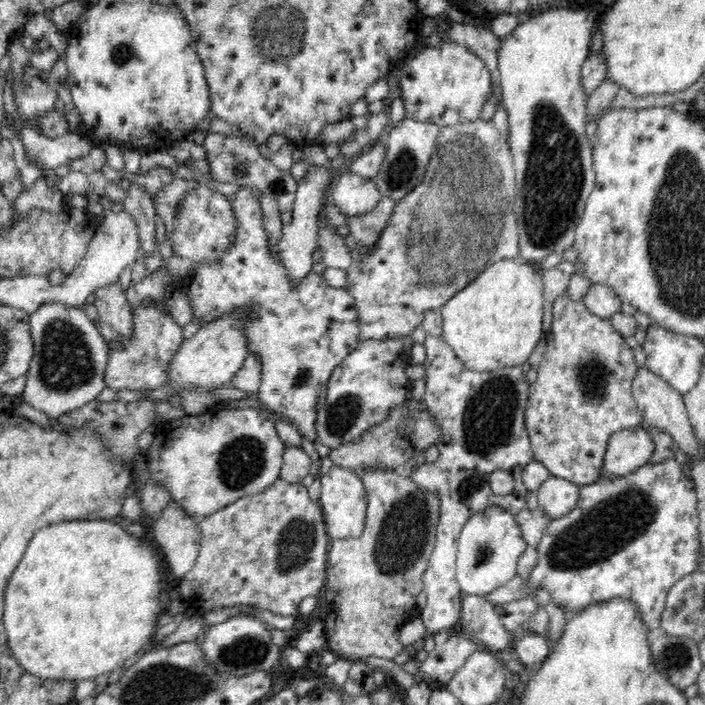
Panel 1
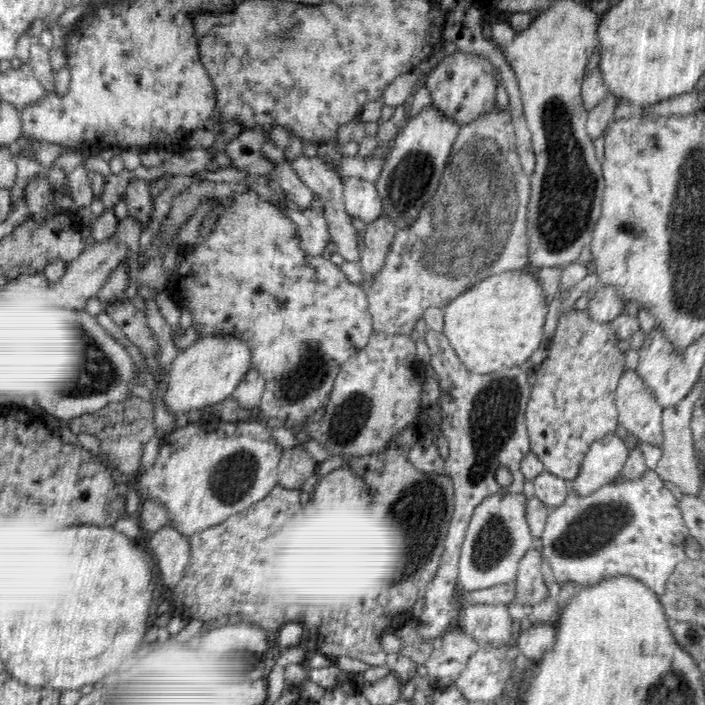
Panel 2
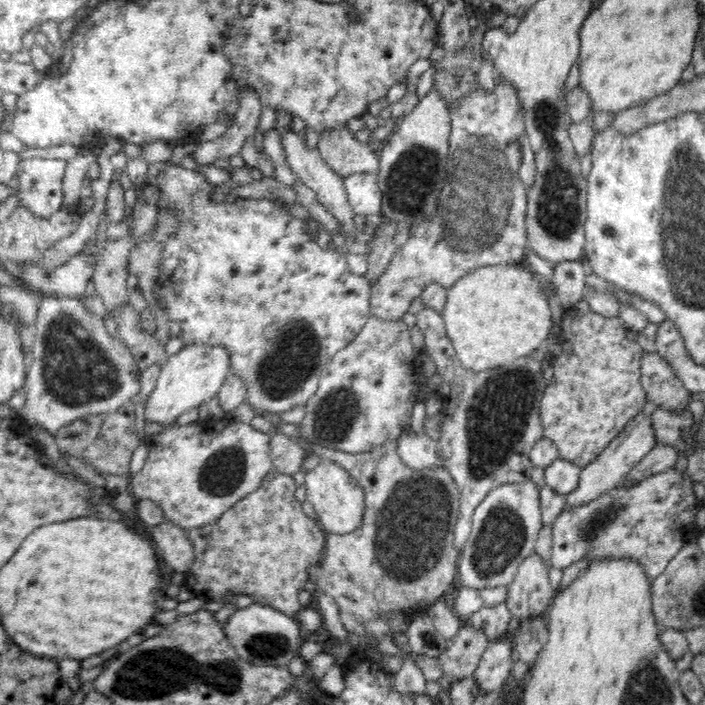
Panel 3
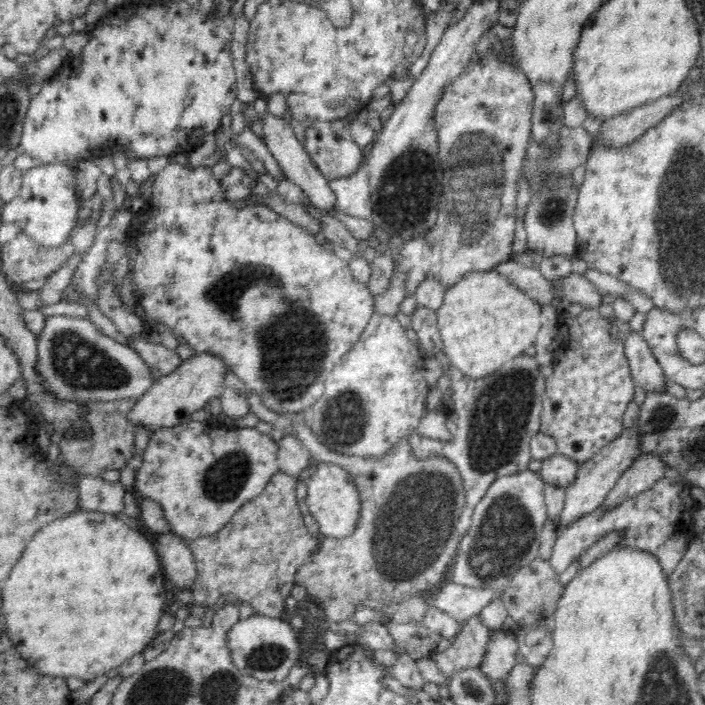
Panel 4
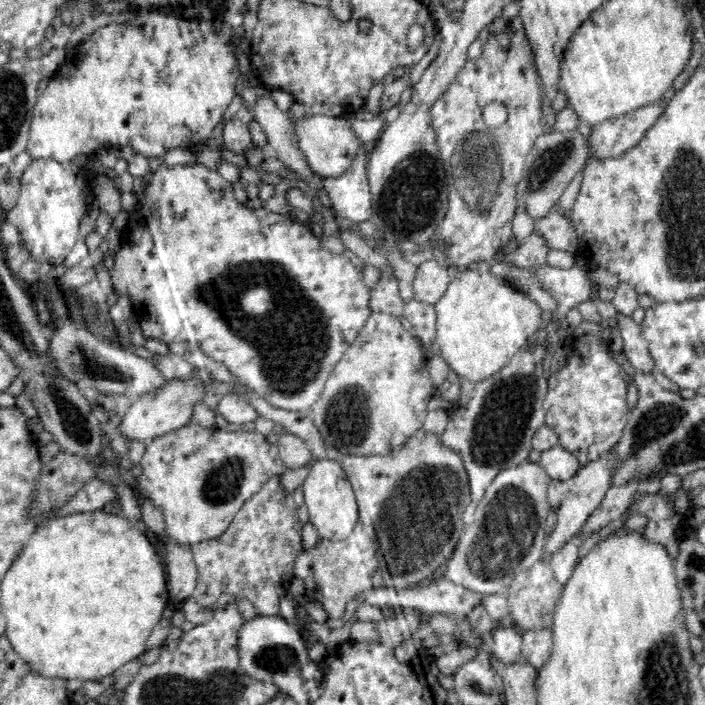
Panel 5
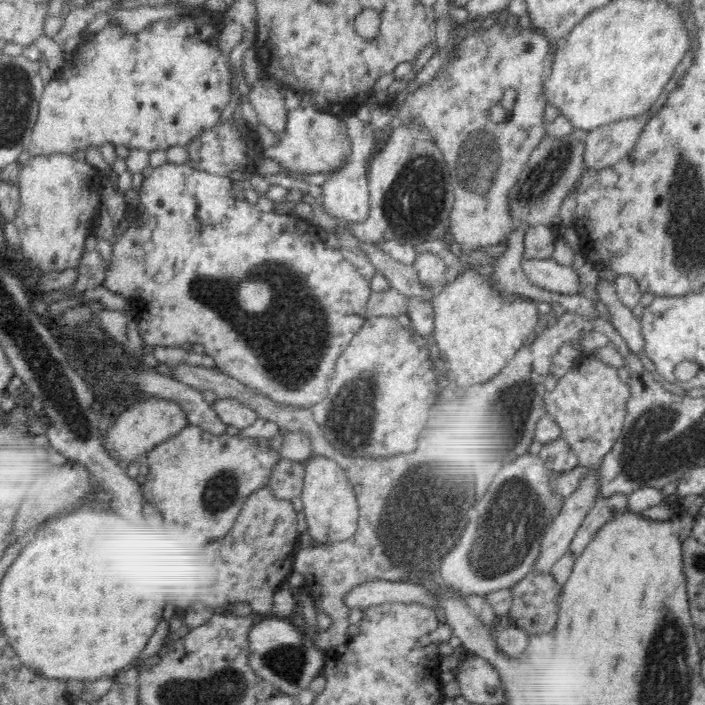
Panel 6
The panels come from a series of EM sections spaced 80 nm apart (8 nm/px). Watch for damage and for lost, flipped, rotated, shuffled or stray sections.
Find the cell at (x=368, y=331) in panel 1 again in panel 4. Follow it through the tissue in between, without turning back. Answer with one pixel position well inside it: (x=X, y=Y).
(x=484, y=119)

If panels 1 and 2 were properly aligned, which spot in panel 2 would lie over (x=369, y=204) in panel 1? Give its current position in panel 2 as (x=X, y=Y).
(x=376, y=207)

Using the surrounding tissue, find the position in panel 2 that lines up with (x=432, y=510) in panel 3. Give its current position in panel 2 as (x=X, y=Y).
(x=434, y=507)

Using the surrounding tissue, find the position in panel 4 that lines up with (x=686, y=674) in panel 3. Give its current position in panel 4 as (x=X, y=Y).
(x=702, y=682)

